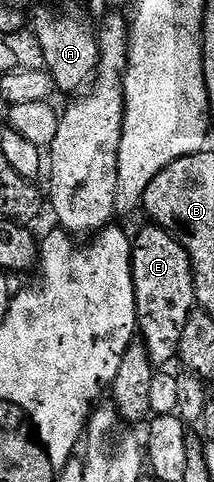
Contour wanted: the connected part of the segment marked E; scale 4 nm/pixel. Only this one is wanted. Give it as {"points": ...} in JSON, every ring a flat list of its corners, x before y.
{"points":[[149,225,132,239,130,264,136,293,140,342,146,346,151,363,175,362,178,359,180,336,188,317,196,310,194,297,194,271,182,244,164,228]]}

